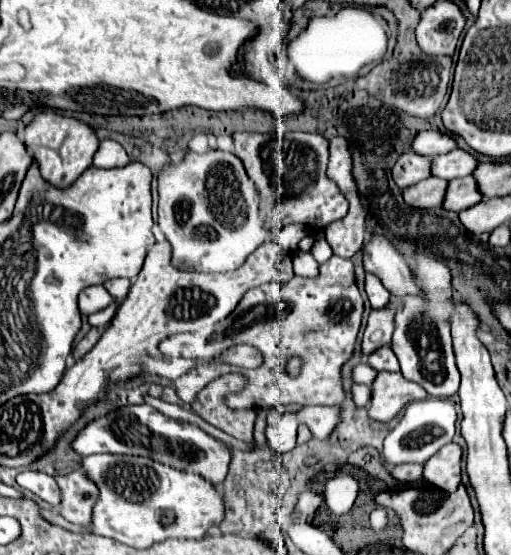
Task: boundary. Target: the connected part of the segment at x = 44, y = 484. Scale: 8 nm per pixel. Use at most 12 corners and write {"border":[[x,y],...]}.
{"border":[[21,472],[17,484],[59,508],[61,490],[55,478]]}

